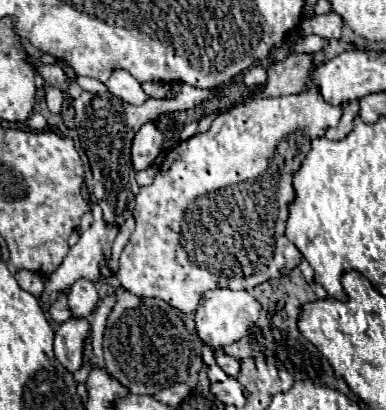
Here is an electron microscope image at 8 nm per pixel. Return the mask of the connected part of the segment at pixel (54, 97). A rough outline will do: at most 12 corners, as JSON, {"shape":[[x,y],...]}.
{"shape":[[46,89],[46,103],[50,113],[56,115],[62,107],[60,89]]}

